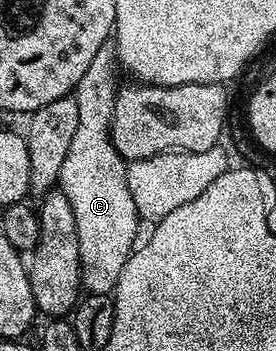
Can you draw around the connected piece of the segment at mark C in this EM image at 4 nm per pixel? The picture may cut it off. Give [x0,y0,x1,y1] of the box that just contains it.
[57,42,139,296]

